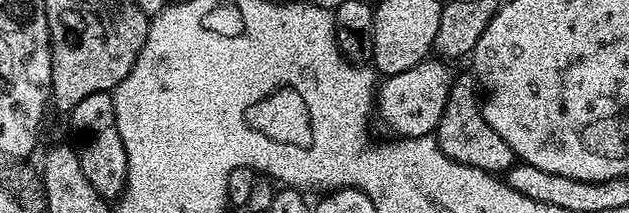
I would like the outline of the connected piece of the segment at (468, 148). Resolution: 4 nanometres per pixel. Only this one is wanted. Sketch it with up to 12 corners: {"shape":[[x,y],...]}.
{"shape":[[477,79],[451,83],[437,141],[453,160],[506,175],[517,159],[489,128]]}

